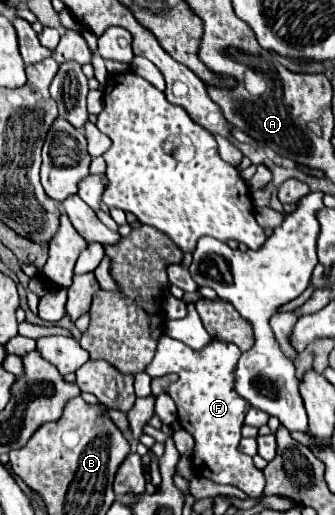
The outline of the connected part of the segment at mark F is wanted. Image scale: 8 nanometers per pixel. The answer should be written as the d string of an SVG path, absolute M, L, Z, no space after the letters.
M161 335L155 357L151 365L147 365L147 373L151 377L167 373L177 375L177 381L167 389L167 393L177 405L177 421L195 439L193 467L197 469L197 475L215 483L235 485L249 497L259 497L265 489L263 471L253 465L249 455L239 451L241 427L249 409L249 403L235 391L235 367L239 357L241 351L233 343L211 341L201 351L193 351L181 341Z

